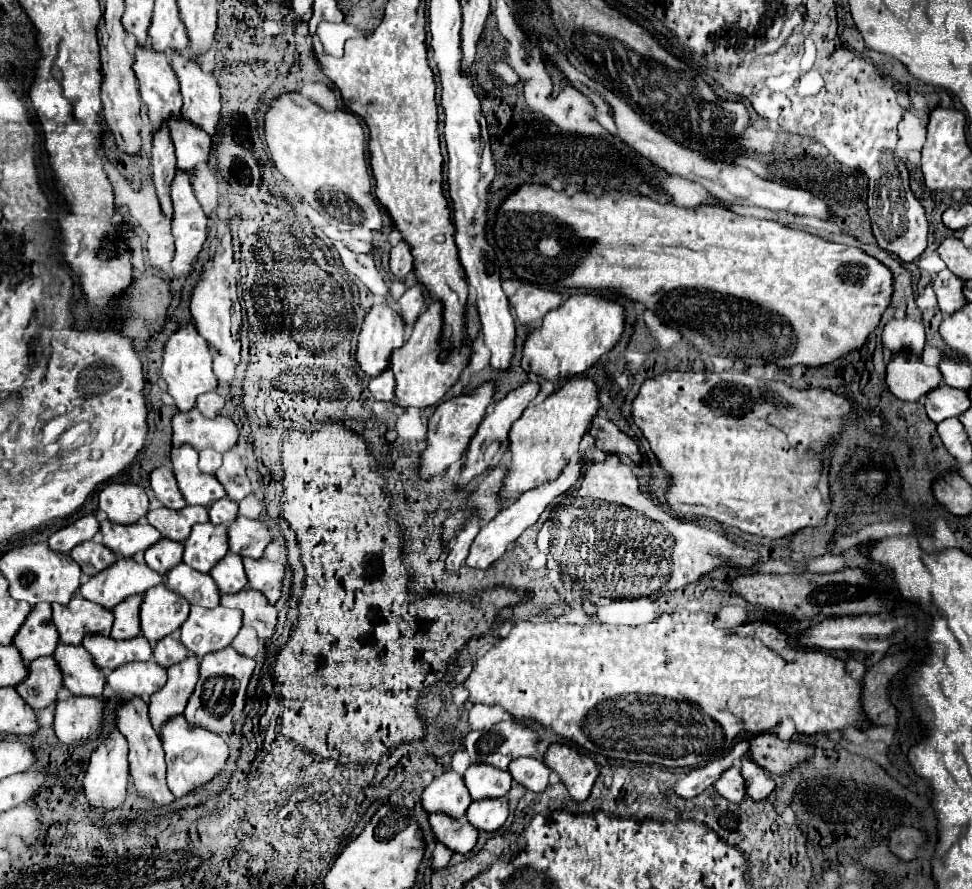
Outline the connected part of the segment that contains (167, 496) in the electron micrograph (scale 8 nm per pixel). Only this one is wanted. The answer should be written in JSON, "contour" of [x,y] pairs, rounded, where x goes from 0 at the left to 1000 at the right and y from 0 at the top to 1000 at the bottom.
{"contour":[[[164,525],[155,532],[155,550],[159,552],[159,559],[168,566],[168,570],[172,573],[188,573],[192,566],[182,548],[182,539],[178,534],[178,528],[176,525]]]}

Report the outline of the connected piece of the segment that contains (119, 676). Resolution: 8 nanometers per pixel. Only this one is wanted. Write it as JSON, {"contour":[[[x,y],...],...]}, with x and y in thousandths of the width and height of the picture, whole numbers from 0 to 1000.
{"contour":[[[157,741],[151,746],[131,746],[110,762],[110,771],[122,784],[155,784],[172,766],[172,755]]]}

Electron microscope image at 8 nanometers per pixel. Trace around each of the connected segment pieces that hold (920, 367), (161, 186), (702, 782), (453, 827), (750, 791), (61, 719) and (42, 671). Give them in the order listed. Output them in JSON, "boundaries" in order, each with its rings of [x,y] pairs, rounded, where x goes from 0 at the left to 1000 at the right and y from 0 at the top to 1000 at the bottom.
{"boundaries":[[[[921,399],[913,411],[913,433],[927,451],[945,451],[968,433],[968,417],[952,411],[948,404]]],[[[159,147],[157,152],[157,168],[155,168],[155,192],[157,192],[157,206],[162,213],[162,222],[166,228],[166,237],[172,246],[178,244],[178,231],[176,231],[176,206],[180,201],[182,188],[180,188],[180,170],[178,159],[174,154],[174,147]]],[[[762,834],[754,840],[754,845],[742,854],[736,854],[723,863],[715,863],[711,867],[707,867],[705,872],[701,872],[694,883],[692,883],[692,892],[701,899],[711,899],[715,894],[719,894],[723,888],[727,888],[729,883],[734,883],[740,874],[742,874],[742,867],[750,865],[756,856],[760,856],[764,849],[766,849],[766,840],[769,834]]],[[[443,915],[441,919],[450,946],[458,948],[470,960],[483,960],[493,942],[493,933],[480,921],[466,921],[460,915]]],[[[764,854],[762,858],[764,858],[762,872],[766,876],[769,897],[773,897],[775,901],[787,899],[797,888],[797,879],[787,867],[783,867],[783,863],[775,863],[775,858],[771,858],[771,854]]],[[[71,784],[67,789],[59,791],[57,800],[57,825],[59,831],[67,838],[81,838],[87,831],[100,831],[106,822],[106,809],[108,809],[108,789],[98,784]]],[[[46,739],[30,746],[30,764],[26,764],[17,777],[34,798],[46,798],[48,793],[59,791],[63,773],[65,762],[59,744],[55,739]]]]}

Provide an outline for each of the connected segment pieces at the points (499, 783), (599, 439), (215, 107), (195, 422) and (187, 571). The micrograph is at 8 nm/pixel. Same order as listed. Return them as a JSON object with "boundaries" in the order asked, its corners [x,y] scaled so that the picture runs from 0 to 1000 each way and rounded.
{"boundaries":[[[[487,858],[478,867],[478,883],[487,897],[499,899],[499,897],[520,897],[526,888],[526,870],[515,867],[503,858]]],[[[620,469],[610,471],[610,478],[606,485],[612,492],[614,505],[618,505],[622,510],[631,510],[631,512],[643,512],[645,516],[649,516],[651,523],[662,521],[657,501],[647,489],[643,489],[631,474],[620,471]]],[[[174,62],[174,69],[186,96],[188,134],[211,150],[221,152],[227,125],[221,84],[209,82],[203,71],[194,71],[192,62]]],[[[205,460],[182,465],[178,469],[178,501],[197,501],[201,507],[221,505],[225,510],[238,507],[244,501],[246,483],[236,469],[213,471]]],[[[186,633],[178,642],[174,642],[172,651],[168,654],[174,663],[190,672],[197,681],[207,681],[207,683],[223,683],[225,681],[225,660],[217,651],[217,647],[199,642],[194,636]]]]}

